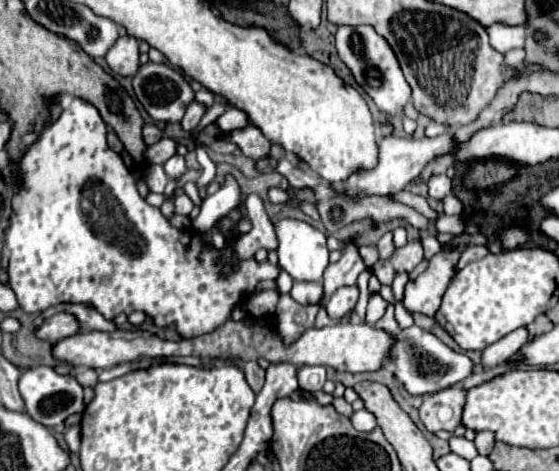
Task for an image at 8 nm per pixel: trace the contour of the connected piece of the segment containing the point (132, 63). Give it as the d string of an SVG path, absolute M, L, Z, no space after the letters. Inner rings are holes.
M119 37L119 41L107 51L105 61L117 75L131 77L139 69L139 47L135 37Z

